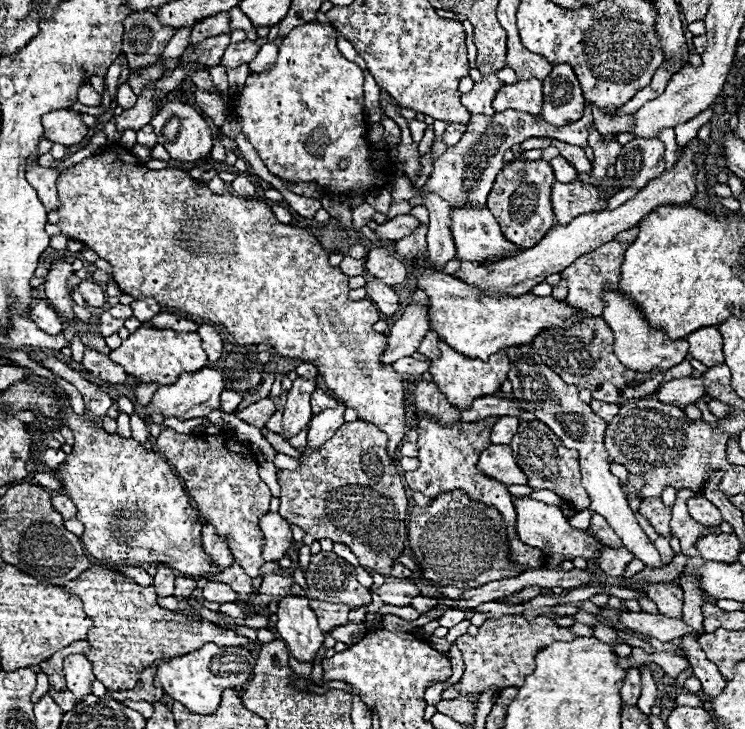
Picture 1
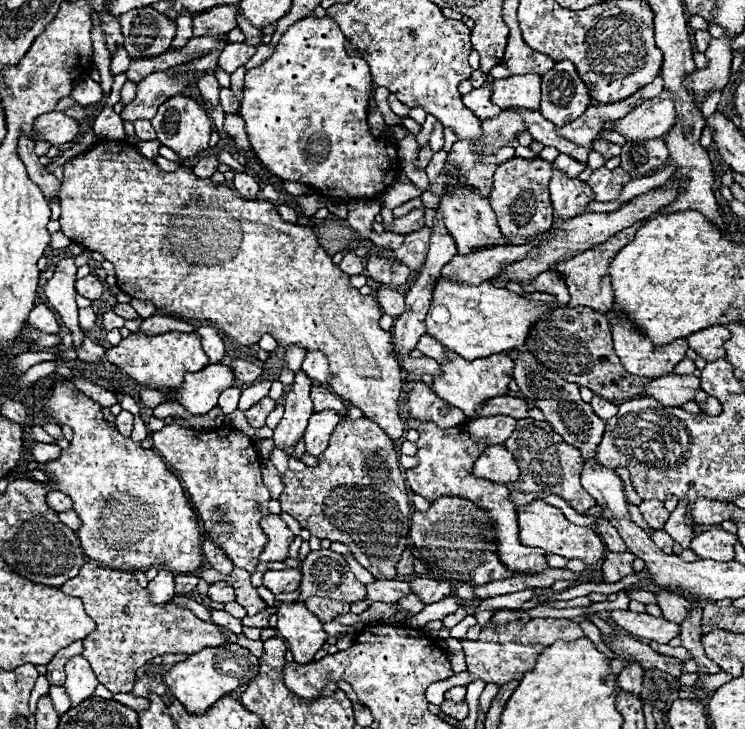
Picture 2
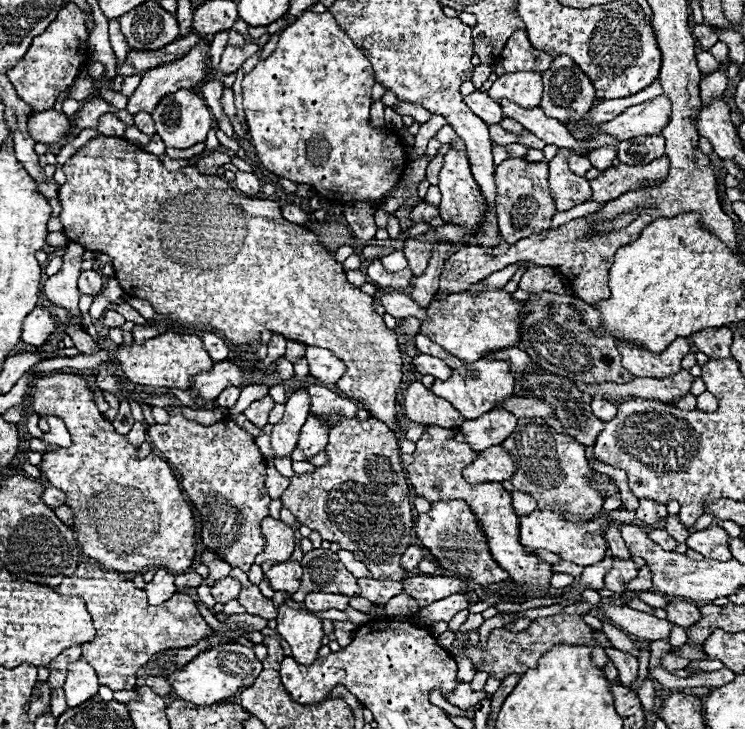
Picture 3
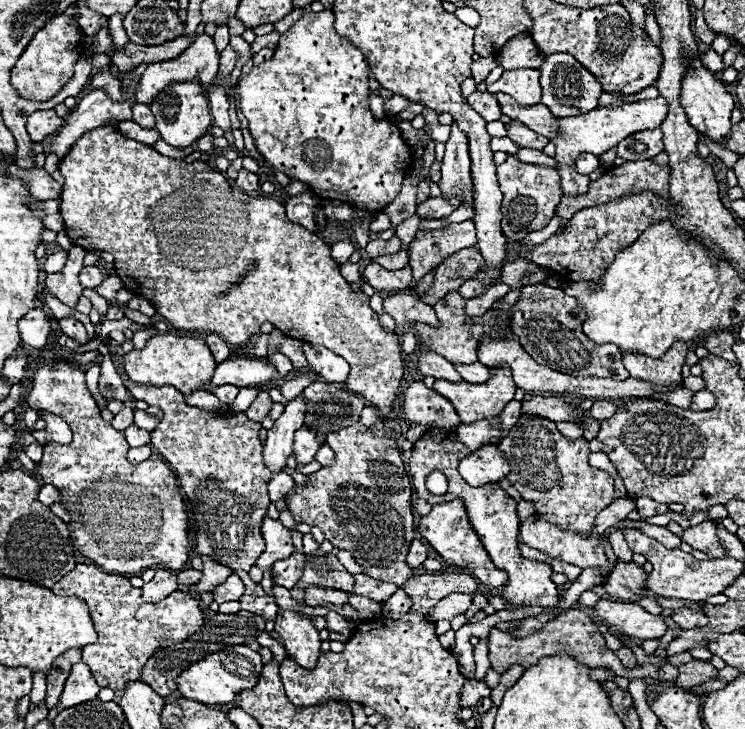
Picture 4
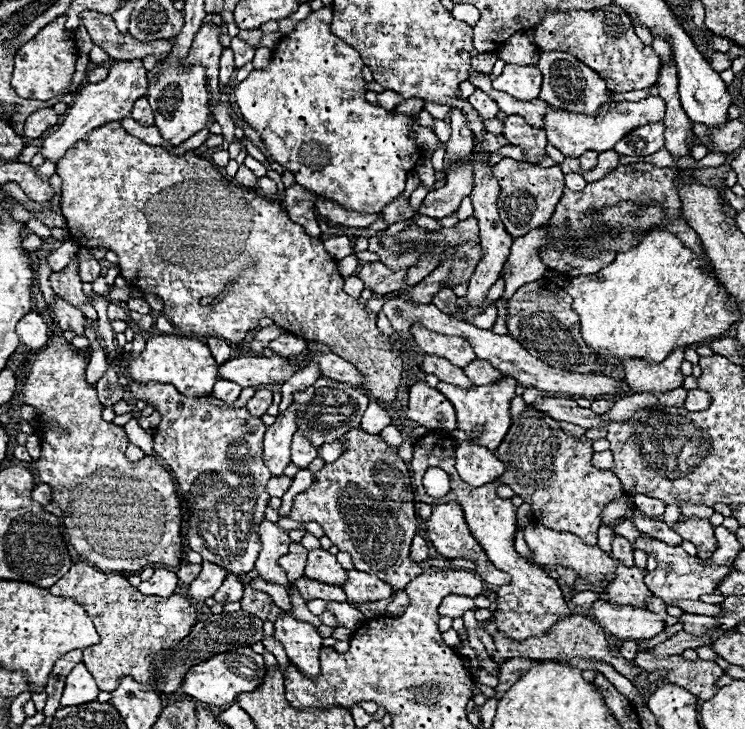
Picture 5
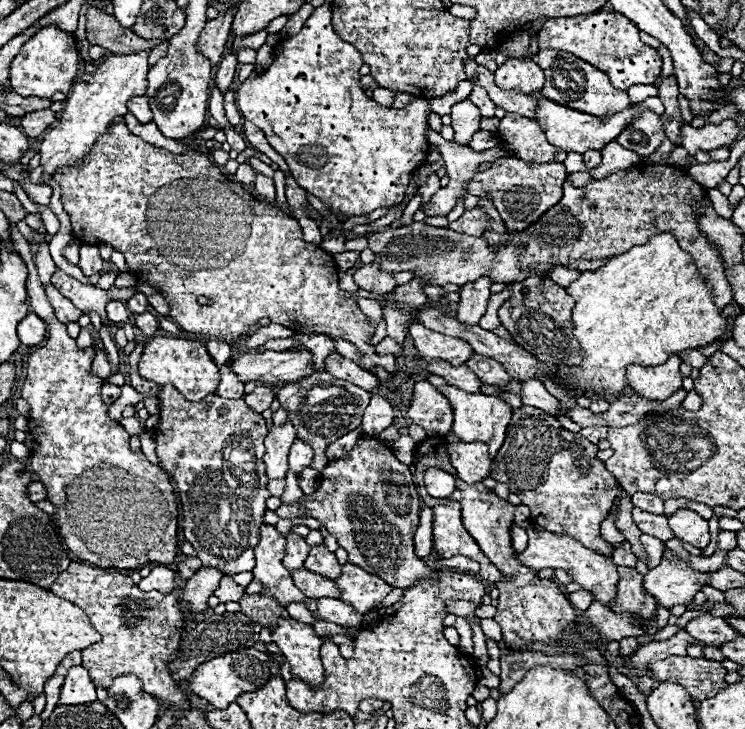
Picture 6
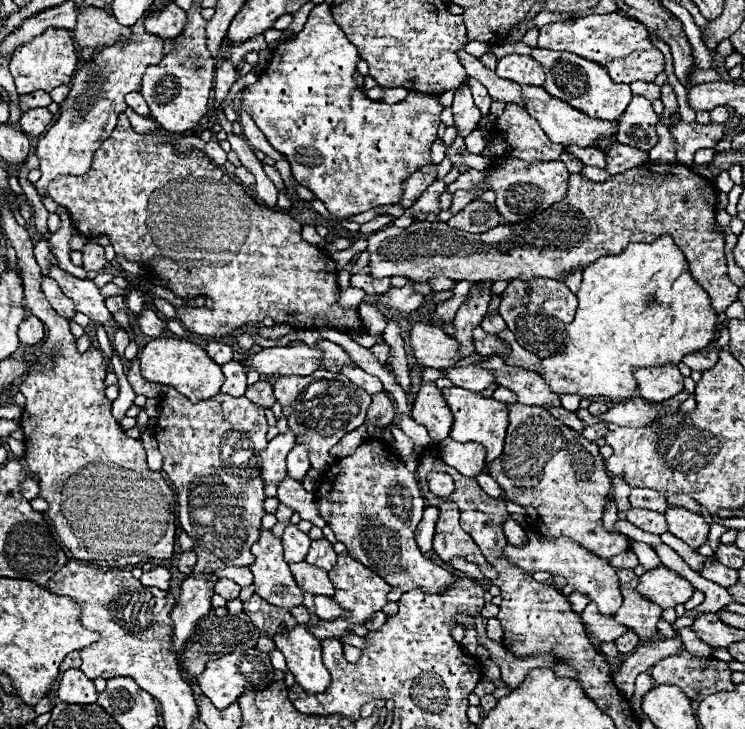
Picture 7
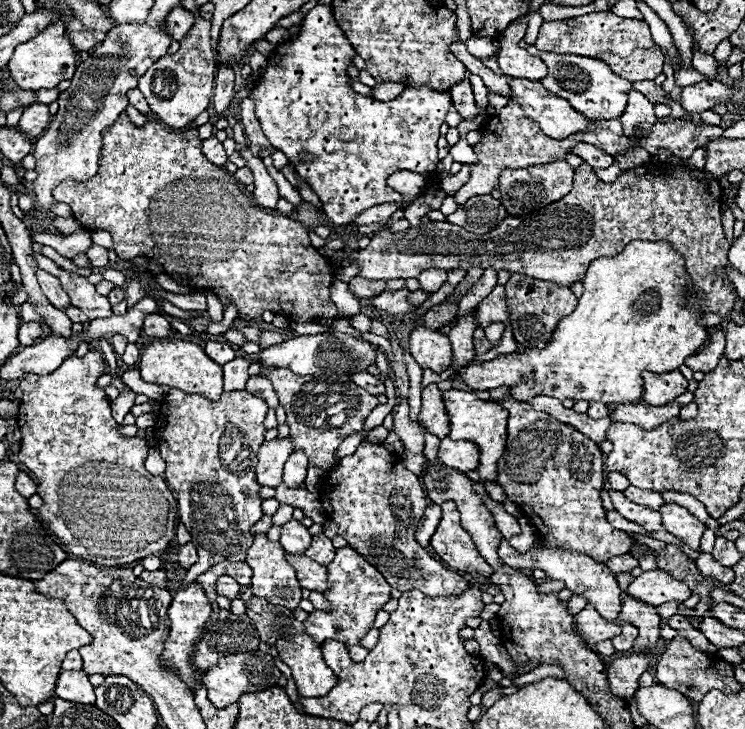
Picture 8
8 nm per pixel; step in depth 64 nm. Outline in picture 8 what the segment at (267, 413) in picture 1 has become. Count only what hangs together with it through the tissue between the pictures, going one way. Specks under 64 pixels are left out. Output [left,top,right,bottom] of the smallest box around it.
[246,376,278,408]

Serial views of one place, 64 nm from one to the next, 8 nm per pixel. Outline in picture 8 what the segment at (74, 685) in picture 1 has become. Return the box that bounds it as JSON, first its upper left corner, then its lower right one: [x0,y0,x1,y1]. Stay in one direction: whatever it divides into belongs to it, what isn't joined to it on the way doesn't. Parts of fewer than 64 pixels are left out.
[56,670,94,704]

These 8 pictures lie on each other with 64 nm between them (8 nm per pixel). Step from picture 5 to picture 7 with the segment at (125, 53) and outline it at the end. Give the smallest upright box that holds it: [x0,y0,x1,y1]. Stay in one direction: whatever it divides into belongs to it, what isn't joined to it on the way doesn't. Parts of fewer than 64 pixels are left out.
[72,8,130,48]

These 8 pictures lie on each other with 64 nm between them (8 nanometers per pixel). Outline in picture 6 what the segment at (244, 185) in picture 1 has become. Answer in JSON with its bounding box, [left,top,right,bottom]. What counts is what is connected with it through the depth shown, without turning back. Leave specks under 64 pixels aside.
[234,164,256,184]

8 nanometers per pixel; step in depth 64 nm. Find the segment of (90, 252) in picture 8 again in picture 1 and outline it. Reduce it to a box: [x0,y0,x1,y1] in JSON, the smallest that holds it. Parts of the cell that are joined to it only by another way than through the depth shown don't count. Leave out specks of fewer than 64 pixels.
[78,280,106,308]

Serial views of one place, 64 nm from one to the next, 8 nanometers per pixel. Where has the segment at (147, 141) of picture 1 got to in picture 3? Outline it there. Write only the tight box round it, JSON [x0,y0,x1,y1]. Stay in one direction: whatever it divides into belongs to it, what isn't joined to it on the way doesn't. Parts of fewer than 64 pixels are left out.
[134,112,156,136]

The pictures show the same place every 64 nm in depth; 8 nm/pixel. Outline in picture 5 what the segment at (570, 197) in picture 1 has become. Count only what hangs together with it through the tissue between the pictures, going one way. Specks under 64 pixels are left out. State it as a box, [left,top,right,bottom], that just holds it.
[546,98,664,191]

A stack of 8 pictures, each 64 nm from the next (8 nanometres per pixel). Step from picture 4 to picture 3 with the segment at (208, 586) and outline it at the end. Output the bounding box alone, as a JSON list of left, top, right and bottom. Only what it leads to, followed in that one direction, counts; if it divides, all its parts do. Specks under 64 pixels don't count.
[202,550,232,586]

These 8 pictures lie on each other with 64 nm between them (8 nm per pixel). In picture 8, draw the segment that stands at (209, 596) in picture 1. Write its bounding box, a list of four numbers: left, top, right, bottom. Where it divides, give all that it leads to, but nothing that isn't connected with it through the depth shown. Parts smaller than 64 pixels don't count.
[216,576,240,600]

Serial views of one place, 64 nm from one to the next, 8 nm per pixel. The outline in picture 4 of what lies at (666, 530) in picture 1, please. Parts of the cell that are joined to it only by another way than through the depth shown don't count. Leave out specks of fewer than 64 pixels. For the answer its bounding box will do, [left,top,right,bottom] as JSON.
[636,498,668,518]

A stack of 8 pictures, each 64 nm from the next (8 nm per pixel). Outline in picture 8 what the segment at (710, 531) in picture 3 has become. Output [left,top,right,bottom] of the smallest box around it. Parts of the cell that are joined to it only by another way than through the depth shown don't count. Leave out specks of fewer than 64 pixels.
[658,504,706,550]

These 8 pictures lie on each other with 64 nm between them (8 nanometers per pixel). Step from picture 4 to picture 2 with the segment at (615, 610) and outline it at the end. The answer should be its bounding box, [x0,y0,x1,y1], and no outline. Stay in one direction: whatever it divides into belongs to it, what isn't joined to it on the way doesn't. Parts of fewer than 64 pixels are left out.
[610,610,682,644]

